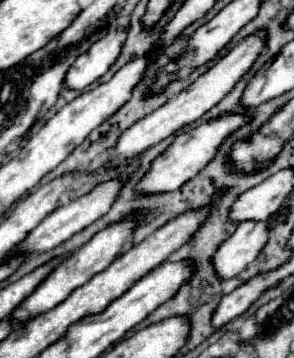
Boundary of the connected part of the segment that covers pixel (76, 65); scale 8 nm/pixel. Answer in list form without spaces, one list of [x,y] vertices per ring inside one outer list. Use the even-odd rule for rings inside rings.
[[[119,28],[103,36],[99,42],[95,42],[67,70],[65,86],[69,90],[85,90],[89,84],[99,80],[119,56],[119,46],[123,46],[125,36],[127,36],[127,28]]]

